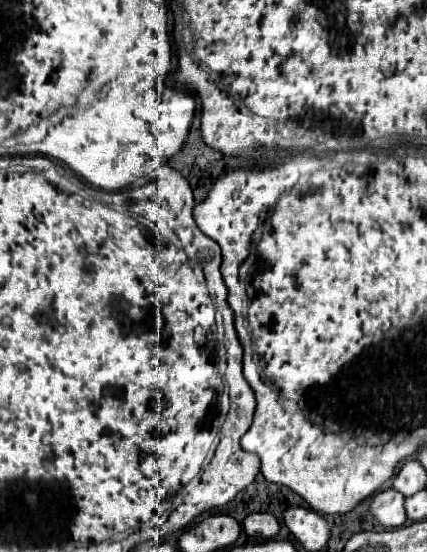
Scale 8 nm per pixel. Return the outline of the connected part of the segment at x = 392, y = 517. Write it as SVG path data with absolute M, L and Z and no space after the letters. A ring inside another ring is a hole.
M396 490L378 492L372 498L370 512L376 516L380 524L386 528L398 528L406 524L406 510L404 510L404 496Z

